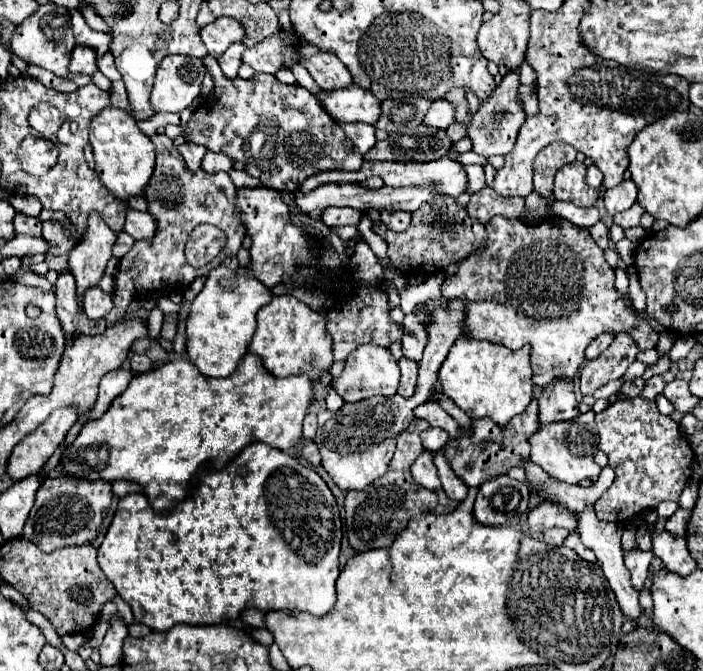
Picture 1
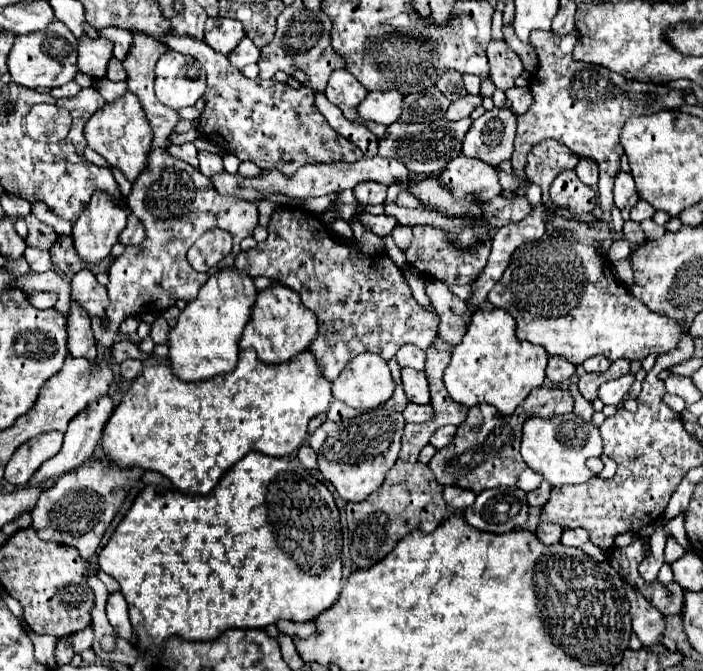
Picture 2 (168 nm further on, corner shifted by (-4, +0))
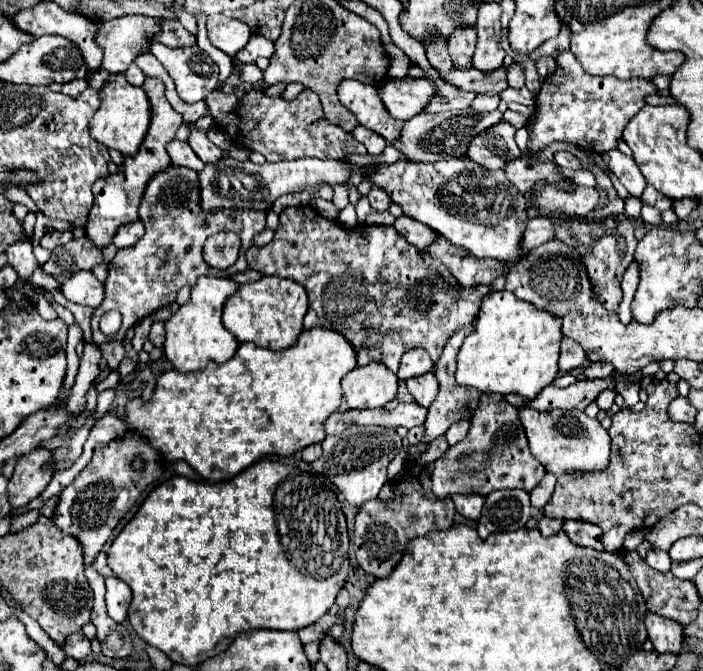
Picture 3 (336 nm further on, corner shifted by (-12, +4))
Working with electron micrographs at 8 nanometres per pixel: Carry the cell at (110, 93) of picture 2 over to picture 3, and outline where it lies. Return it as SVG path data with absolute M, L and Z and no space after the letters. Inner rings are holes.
M98 68L98 70L92 70L90 74L88 74L88 84L90 84L90 88L94 88L94 90L100 90L102 88L102 84L106 82L104 78L108 78L110 74L106 72L106 70L102 70L102 68Z

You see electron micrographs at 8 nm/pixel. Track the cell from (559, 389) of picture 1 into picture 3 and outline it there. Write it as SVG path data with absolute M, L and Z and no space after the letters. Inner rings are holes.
M562 338L562 346L560 346L560 360L558 360L558 366L560 366L560 374L572 370L572 368L580 368L586 364L586 352L584 348L574 342L572 338Z

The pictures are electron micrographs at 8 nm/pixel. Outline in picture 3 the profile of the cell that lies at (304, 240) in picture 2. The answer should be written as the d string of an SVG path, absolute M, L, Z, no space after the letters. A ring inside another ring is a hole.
M288 206L280 212L280 224L276 236L266 246L252 246L246 252L248 268L264 274L264 276L282 276L294 278L294 282L302 284L308 292L310 308L304 316L304 326L324 326L336 330L354 344L358 352L358 366L366 366L370 362L382 362L388 370L398 372L400 358L410 348L424 348L432 362L440 358L446 342L460 328L470 326L480 312L482 300L494 290L486 284L476 286L454 286L434 272L420 256L420 252L408 244L394 226L382 224L358 224L352 230L340 226L336 220L322 218L314 208L308 206L308 216L302 206Z

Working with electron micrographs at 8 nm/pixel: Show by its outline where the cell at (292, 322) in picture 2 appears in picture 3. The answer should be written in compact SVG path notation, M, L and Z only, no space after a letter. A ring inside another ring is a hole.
M262 276L256 282L238 286L236 294L228 298L222 324L234 334L238 342L252 342L268 350L286 350L294 346L298 334L304 330L302 318L308 310L308 296L304 286L290 278L280 276Z

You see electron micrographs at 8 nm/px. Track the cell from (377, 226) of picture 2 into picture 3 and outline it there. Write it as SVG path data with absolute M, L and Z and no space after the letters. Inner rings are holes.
M404 216L396 218L394 228L396 228L408 242L412 242L412 244L414 244L416 248L420 248L420 250L424 250L426 246L430 246L430 244L438 238L438 234L432 232L432 228L420 224L420 222L412 220L412 218L404 218Z

